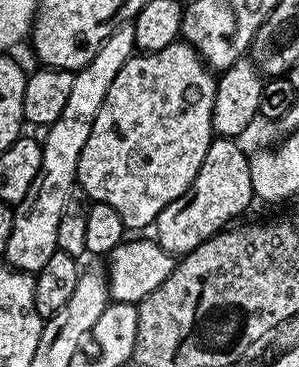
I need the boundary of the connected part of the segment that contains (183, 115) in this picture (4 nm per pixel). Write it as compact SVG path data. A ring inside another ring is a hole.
M183 41L166 45L161 51L133 54L126 65L118 69L118 77L114 77L106 101L102 101L102 109L98 109L98 117L94 117L94 129L90 129L86 145L82 145L76 181L85 196L91 202L110 205L110 209L122 217L125 228L136 230L133 232L151 228L158 213L162 213L170 201L182 197L198 169L202 169L206 149L214 138L212 114L216 81L217 76L199 53Z

